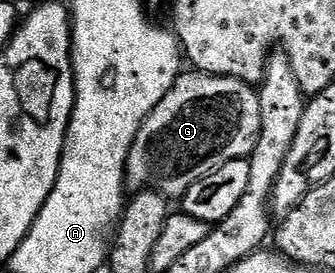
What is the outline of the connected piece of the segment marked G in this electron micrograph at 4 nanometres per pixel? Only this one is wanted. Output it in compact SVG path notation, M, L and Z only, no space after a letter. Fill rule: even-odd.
M182 72L178 74L167 96L159 100L151 116L143 120L131 144L129 159L125 165L126 187L133 192L155 190L170 200L184 199L191 184L203 180L203 176L215 172L231 160L248 158L255 144L259 144L260 131L259 93L252 85L234 78L220 78L214 74Z

